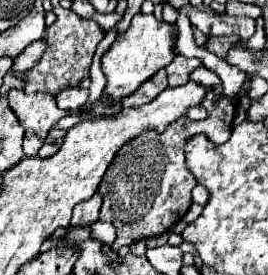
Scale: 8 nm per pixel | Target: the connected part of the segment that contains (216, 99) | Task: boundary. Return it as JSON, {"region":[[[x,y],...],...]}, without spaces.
{"region":[[[215,88],[207,90],[207,98],[203,98],[201,106],[207,110],[205,120],[189,120],[179,118],[167,126],[165,134],[155,134],[155,130],[143,130],[139,138],[121,146],[119,154],[115,154],[107,174],[98,187],[103,198],[99,220],[111,222],[117,228],[117,238],[111,244],[111,250],[117,252],[125,244],[133,244],[137,240],[147,240],[159,234],[165,234],[179,222],[191,206],[191,190],[197,184],[195,176],[185,166],[183,146],[187,136],[205,134],[215,144],[223,144],[231,134],[237,100],[231,100],[225,94],[215,92]]]}

